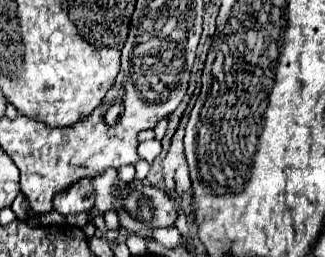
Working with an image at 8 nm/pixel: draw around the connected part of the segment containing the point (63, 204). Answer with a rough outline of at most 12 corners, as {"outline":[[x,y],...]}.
{"outline":[[76,181],[54,195],[54,211],[62,215],[92,209],[92,185]]}

